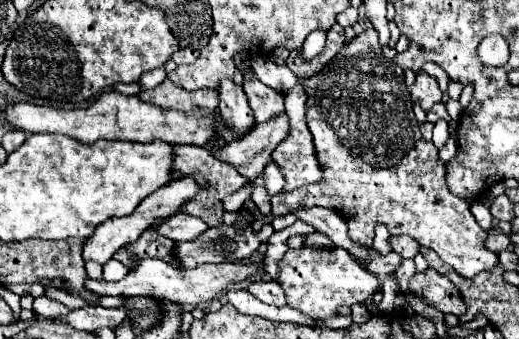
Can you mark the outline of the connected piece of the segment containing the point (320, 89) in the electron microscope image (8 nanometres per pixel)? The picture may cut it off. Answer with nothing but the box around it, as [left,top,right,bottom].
[267,27,497,277]

